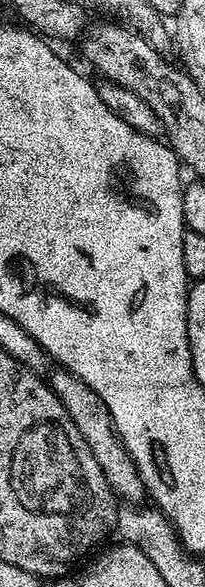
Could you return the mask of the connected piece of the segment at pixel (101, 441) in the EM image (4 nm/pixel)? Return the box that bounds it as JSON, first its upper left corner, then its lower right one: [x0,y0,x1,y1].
[47,368,146,504]

